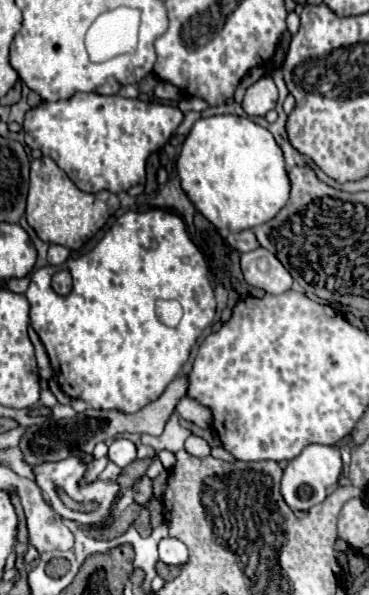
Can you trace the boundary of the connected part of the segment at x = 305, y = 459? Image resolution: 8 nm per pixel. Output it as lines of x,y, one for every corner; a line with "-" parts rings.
308,445
296,459
292,459
282,475
280,493
290,509
310,509
326,499
328,491
338,485
338,477
342,473
342,459
336,447
332,445

